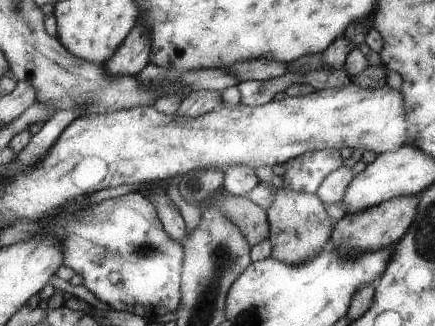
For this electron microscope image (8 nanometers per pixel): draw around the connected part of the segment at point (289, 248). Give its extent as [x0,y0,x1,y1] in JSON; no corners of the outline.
[268,188,335,265]

